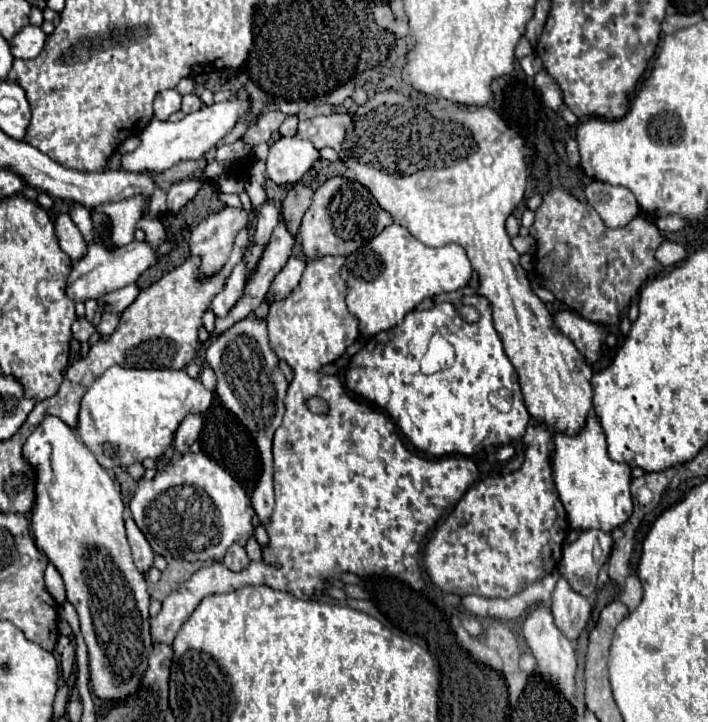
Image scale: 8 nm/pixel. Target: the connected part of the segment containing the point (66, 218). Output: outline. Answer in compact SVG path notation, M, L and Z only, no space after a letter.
M61 214L55 220L55 232L57 232L57 238L59 238L59 246L73 260L79 260L87 254L87 244L85 244L79 228L73 224L69 214Z

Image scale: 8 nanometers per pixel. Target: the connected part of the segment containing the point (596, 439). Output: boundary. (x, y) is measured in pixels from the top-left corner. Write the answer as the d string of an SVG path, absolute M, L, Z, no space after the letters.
M587 418L585 428L577 436L553 434L553 444L553 478L571 526L581 532L587 528L613 532L623 526L633 512L633 498L629 492L631 468L627 464L613 462L607 456L605 434L597 418Z

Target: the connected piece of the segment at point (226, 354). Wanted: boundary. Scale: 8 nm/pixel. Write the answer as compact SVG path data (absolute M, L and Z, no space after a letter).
M255 314L239 320L227 332L217 336L205 350L205 362L215 370L217 376L217 396L227 410L231 410L239 422L251 432L253 440L257 442L259 456L261 456L261 476L251 496L251 504L265 524L273 512L273 454L271 442L273 434L279 428L285 412L285 394L287 394L287 380L279 370L279 358L275 356L269 334L267 334L267 320L257 318Z

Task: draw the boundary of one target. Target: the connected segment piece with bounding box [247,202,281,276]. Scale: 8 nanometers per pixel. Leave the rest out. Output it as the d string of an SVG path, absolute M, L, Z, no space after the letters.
M265 202L261 206L261 210L257 212L257 222L255 222L255 230L253 230L255 232L253 246L247 252L247 276L253 272L257 260L261 256L261 252L263 252L263 248L265 248L265 244L267 244L271 232L273 232L273 228L279 224L279 220L281 220L279 208L269 204L269 202Z

